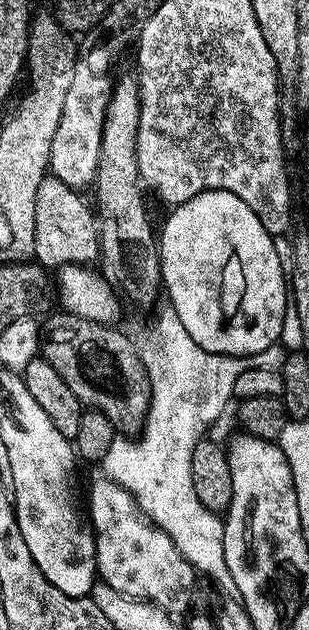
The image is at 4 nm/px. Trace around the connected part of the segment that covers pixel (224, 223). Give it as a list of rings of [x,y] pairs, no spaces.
[[[204,190],[202,194],[196,194],[182,206],[172,207],[168,212],[170,213],[169,219],[166,220],[165,227],[162,230],[160,227],[159,230],[161,283],[164,293],[165,290],[169,293],[168,305],[173,306],[175,312],[178,313],[191,339],[207,352],[233,355],[261,353],[277,344],[281,338],[279,337],[281,329],[285,326],[285,314],[287,318],[287,270],[284,265],[281,267],[281,254],[277,251],[276,244],[273,243],[276,242],[274,235],[269,234],[267,228],[263,228],[263,224],[259,224],[259,216],[255,216],[255,212],[251,212],[251,208],[247,208],[247,204],[239,200],[239,196],[226,190]]]

